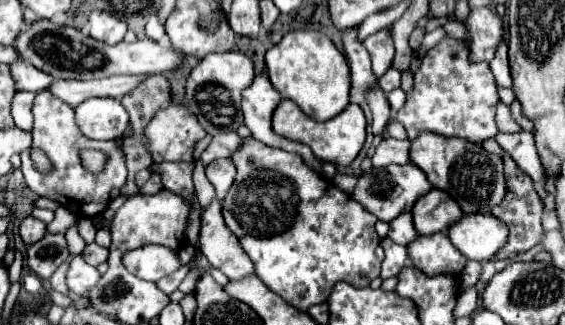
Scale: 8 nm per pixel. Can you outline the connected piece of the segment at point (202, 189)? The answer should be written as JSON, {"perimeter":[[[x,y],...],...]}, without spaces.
{"perimeter":[[[200,159],[196,161],[194,185],[196,185],[196,195],[198,195],[198,203],[200,203],[200,213],[202,213],[202,209],[206,209],[206,205],[210,205],[210,199],[214,199],[216,193],[214,193],[214,187],[208,183],[206,175],[204,175],[204,167],[202,167]]]}

